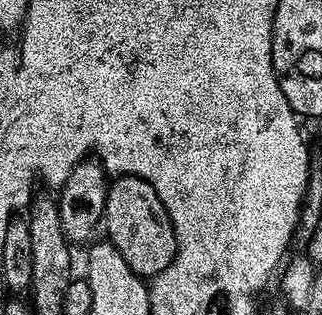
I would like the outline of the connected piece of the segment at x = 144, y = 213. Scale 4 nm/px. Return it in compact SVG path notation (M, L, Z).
M120 177L111 184L106 195L102 223L105 228L108 226L107 242L116 246L118 253L122 253L122 261L126 261L126 265L130 265L132 272L139 275L141 279L151 281L163 276L167 272L164 270L168 266L171 268L175 264L178 250L176 246L176 230L170 221L168 211L158 197L158 193L144 179Z

